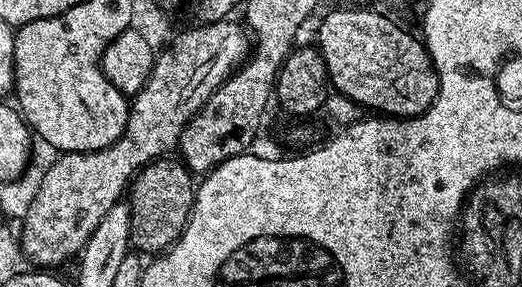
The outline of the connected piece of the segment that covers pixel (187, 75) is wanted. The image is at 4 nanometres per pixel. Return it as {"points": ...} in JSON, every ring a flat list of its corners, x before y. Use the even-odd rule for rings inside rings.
{"points":[[231,19,215,20,213,24,197,23,196,28,188,28,185,32,177,31,167,47,158,52,156,62,152,65,150,78,144,84,142,91,137,92,128,109,128,127,110,146,93,152,66,152,57,155,56,161,44,172,44,177,35,185,36,196,22,225,24,233,19,233,20,247,33,265,44,270,55,269,55,264,77,255,80,249,94,234,98,222,106,218,106,214,125,195,134,173,151,164,153,160,161,159,165,154,177,147,180,135,186,125,196,117,201,106,226,82,228,77,248,59,250,51,250,36,239,23,231,24]]}

